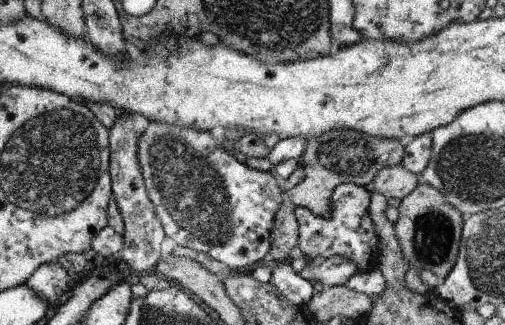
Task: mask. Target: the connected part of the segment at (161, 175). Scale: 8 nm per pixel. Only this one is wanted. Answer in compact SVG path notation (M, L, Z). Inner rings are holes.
M151 121L151 123L145 127L145 131L141 133L141 137L138 136L138 164L147 197L154 205L154 213L159 217L164 235L173 239L173 241L180 246L186 246L189 247L189 249L193 249L193 251L205 253L205 255L209 255L211 259L216 259L217 261L221 261L221 263L225 263L225 265L227 265L232 271L243 272L250 270L250 265L257 263L257 261L269 251L270 229L274 224L276 211L284 199L284 191L279 187L278 179L275 177L274 172L259 171L250 168L245 163L240 163L235 157L233 157L233 154L226 152L222 148L222 143L223 141L213 139L207 131L197 131L197 129L187 129L187 127L179 127L179 125L167 125L167 123L155 123L155 121Z

